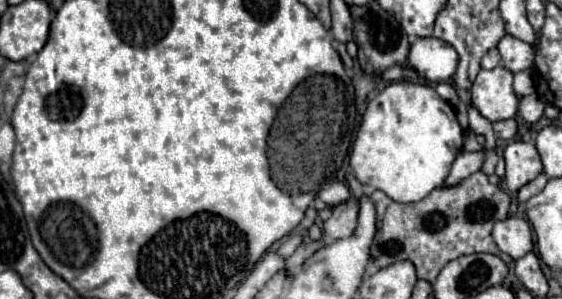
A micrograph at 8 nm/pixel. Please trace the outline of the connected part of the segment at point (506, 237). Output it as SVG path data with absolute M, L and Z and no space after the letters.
M506 218L502 222L496 222L492 236L494 236L498 248L502 252L510 254L514 260L522 258L524 254L528 254L534 248L532 230L524 218Z

